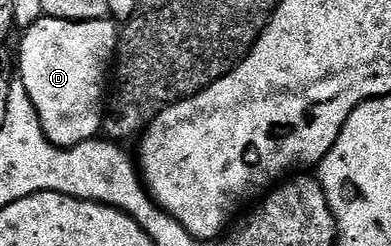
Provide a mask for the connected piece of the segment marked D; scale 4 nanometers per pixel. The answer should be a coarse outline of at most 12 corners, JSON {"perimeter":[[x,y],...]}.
{"perimeter":[[39,18],[16,74],[52,145],[104,130],[120,26]]}

